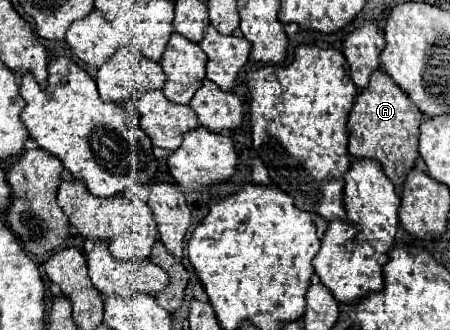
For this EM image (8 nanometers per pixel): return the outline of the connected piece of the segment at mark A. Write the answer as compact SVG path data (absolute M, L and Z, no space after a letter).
M376 69L370 75L368 87L360 89L356 95L354 107L348 115L348 153L354 157L370 157L380 161L386 177L396 187L402 187L406 173L410 167L414 167L418 157L418 125L422 117L424 115L394 83L394 79L386 71Z

